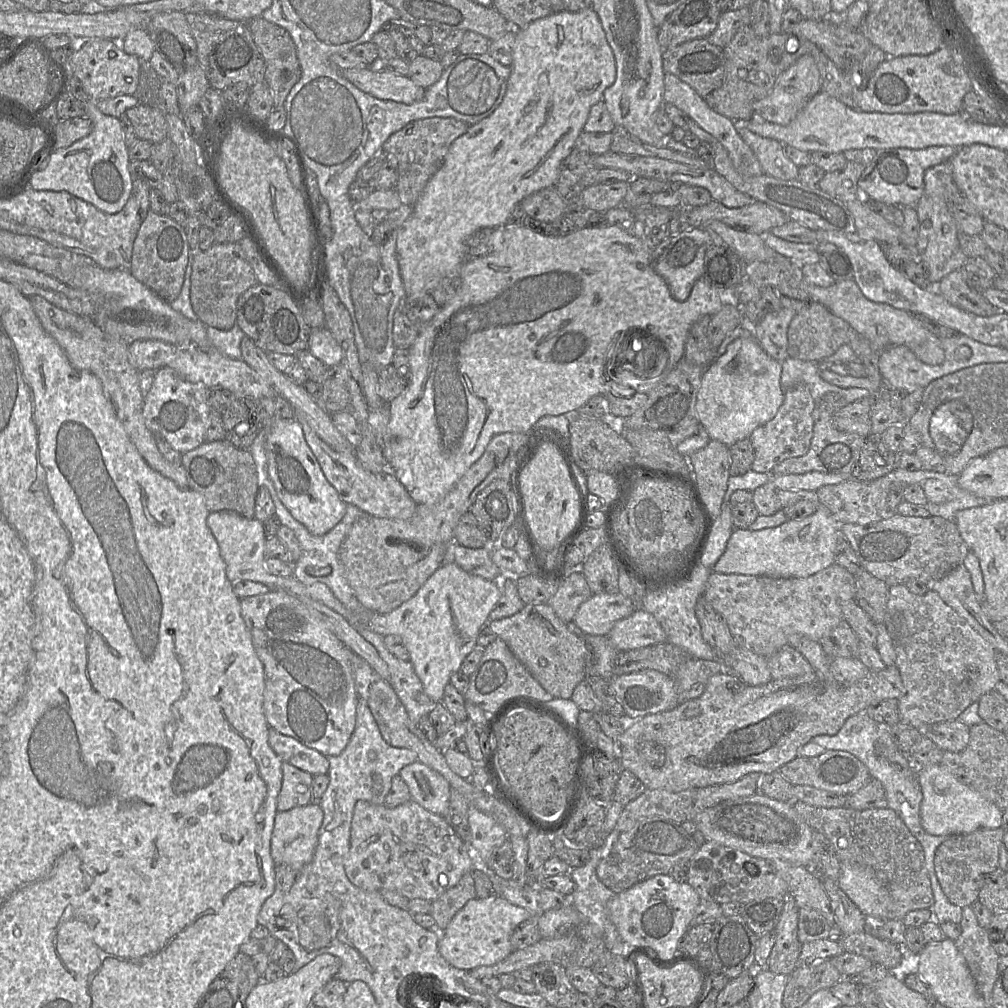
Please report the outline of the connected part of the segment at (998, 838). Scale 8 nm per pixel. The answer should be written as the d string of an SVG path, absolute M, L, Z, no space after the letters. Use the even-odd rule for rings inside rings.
M1002 827L954 834L937 848L934 858L936 875L943 893L952 904L962 908L978 900L985 878L999 867L999 849L1004 834Z

